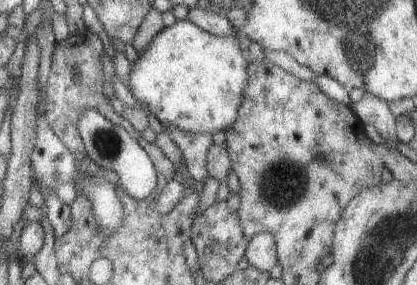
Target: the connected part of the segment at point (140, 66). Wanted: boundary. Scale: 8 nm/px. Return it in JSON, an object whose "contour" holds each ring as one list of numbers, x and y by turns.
{"contour":[[187,19,166,26,155,39,147,43,147,49,138,54,137,61,132,65,128,85,133,92,133,97,166,129,179,127,188,132,210,134,226,131,232,127,233,121,239,114,244,87,248,81,248,65,243,57,243,49,237,43,238,39,234,35,223,37,207,33]]}

